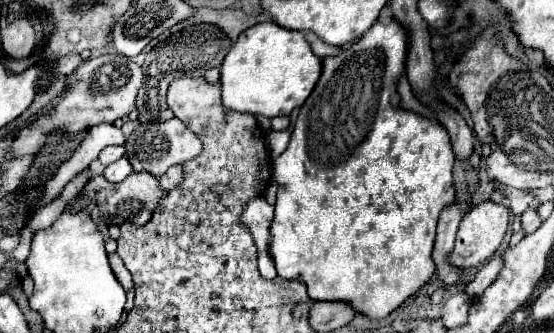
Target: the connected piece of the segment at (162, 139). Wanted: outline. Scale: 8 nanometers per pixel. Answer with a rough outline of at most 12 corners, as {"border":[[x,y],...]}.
{"border":[[178,118],[140,124],[126,140],[134,172],[162,176],[202,152]]}

